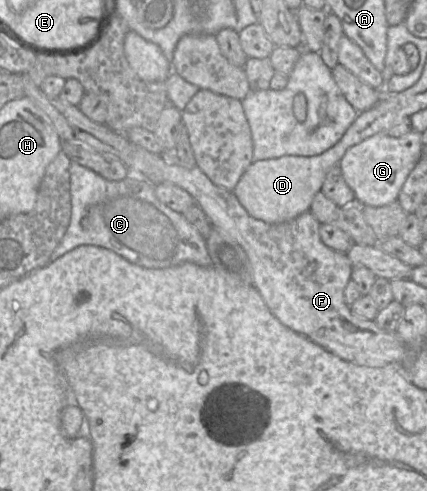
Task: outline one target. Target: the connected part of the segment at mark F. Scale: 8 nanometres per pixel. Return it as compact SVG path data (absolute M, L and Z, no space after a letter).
M131 143L132 145L132 156L129 157L128 166L134 170L141 171L147 178L153 183L171 183L175 186L178 186L185 191L187 191L197 202L200 208L204 211L211 223L227 233L231 238L233 238L245 251L247 260L248 260L248 272L250 272L249 282L257 289L262 299L264 300L266 306L269 308L271 313L287 328L307 337L311 341L320 345L330 353L341 358L344 361L366 367L383 367L390 363L403 363L406 362L408 358L409 348L408 346L396 335L396 333L388 333L381 330L373 320L365 320L351 312L350 306L345 302L344 291L347 287L353 270L353 264L350 259L347 257L346 253L341 253L327 247L321 240L319 229L321 223L310 213L306 212L300 216L292 219L290 221L281 222L281 223L267 223L259 219L252 217L246 209L241 205L236 195L232 190L227 190L225 188L217 186L213 183L208 176L196 165L193 167L184 167L175 163L167 162L161 154L152 153L136 144Z

